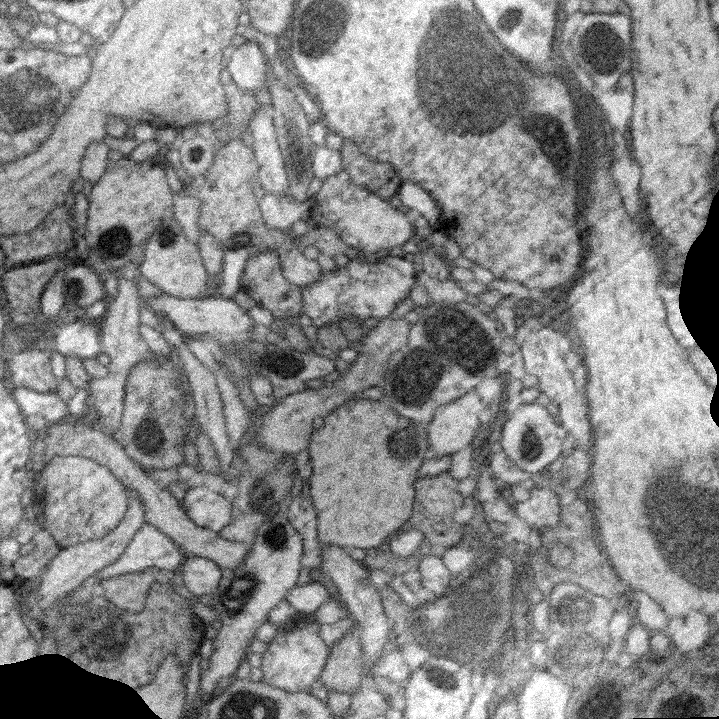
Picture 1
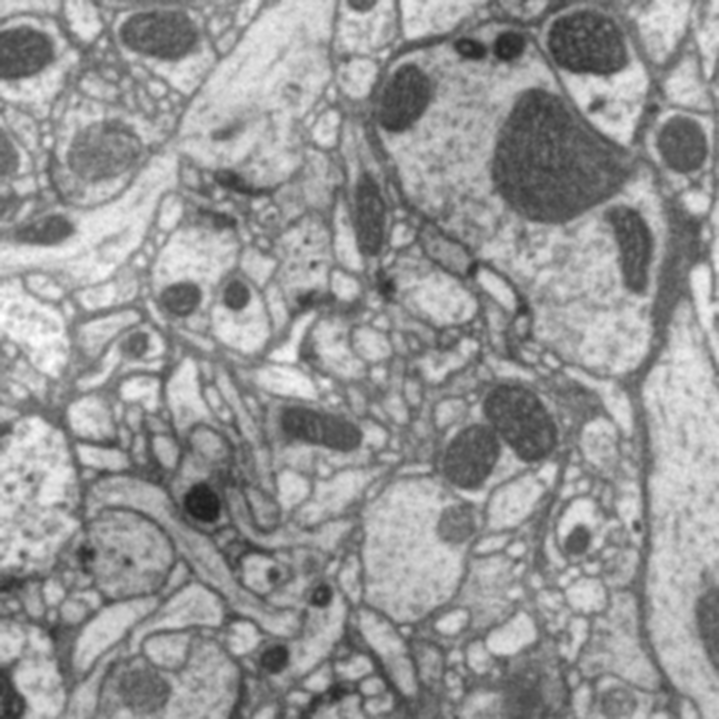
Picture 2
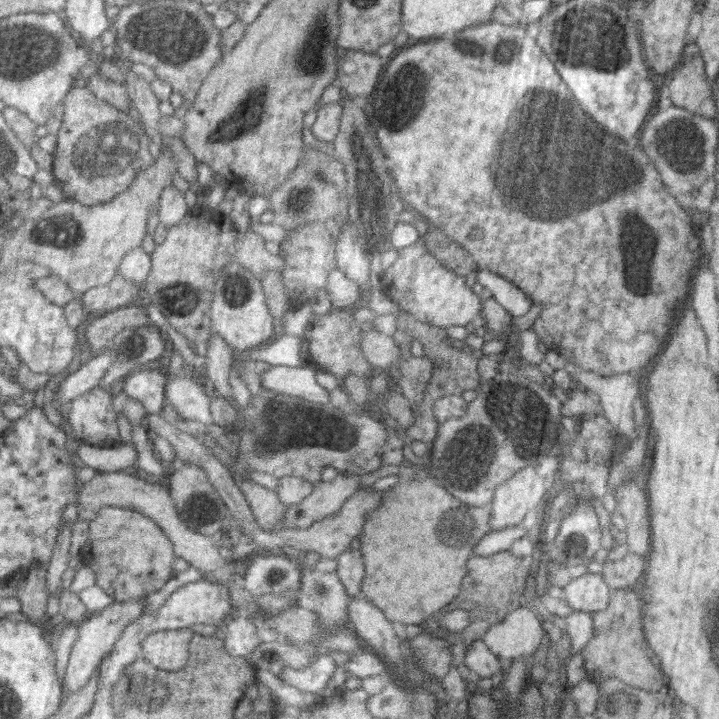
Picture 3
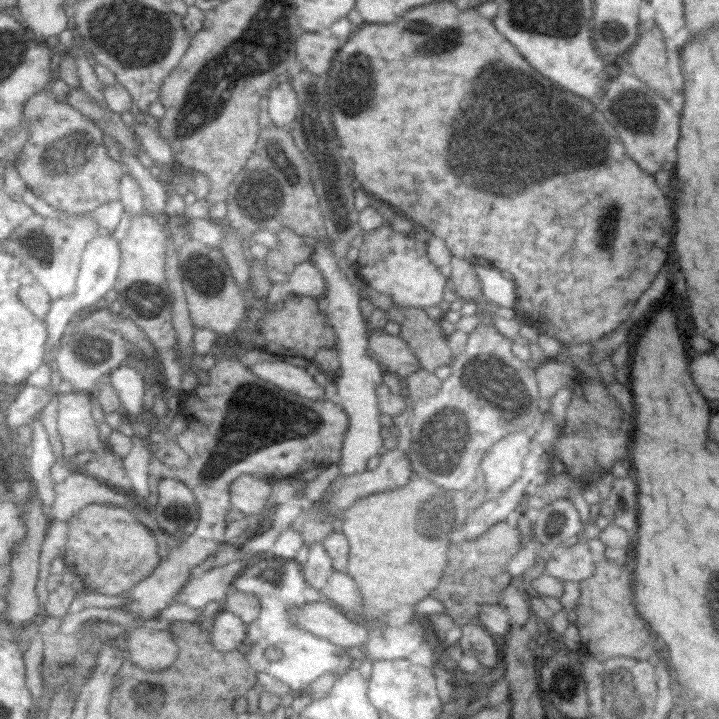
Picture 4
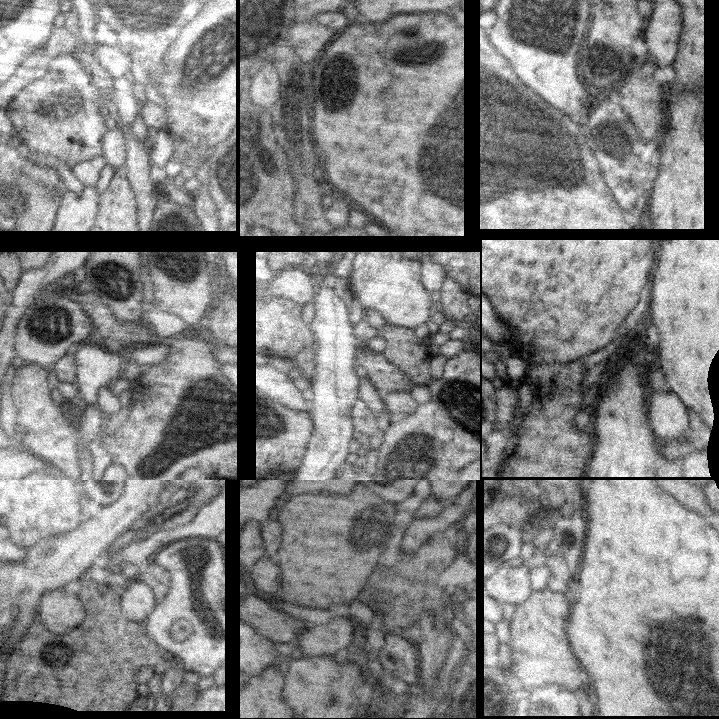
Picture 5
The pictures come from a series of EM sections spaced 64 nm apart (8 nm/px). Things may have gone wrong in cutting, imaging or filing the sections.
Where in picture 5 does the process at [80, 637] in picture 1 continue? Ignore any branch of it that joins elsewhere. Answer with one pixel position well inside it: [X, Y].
[87, 680]

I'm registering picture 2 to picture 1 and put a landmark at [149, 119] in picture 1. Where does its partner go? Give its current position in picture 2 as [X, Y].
[227, 179]

